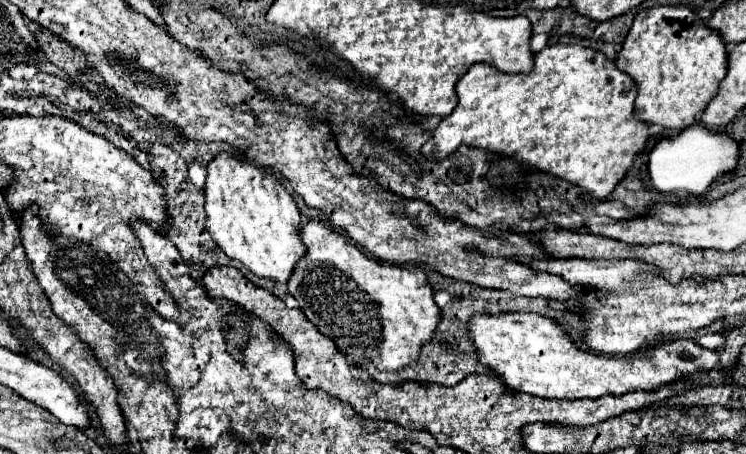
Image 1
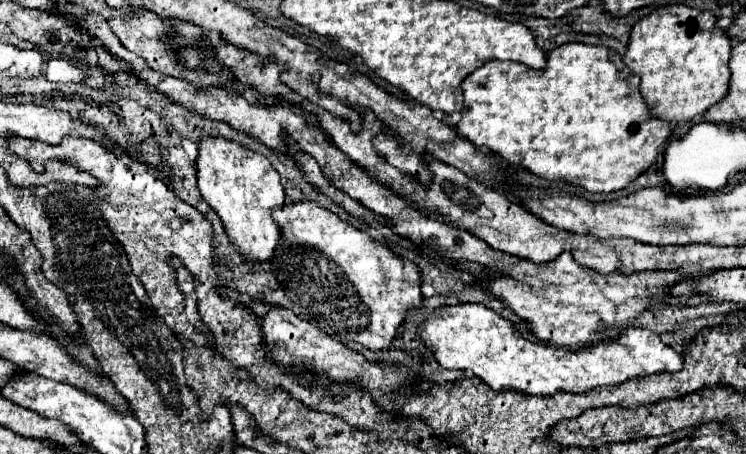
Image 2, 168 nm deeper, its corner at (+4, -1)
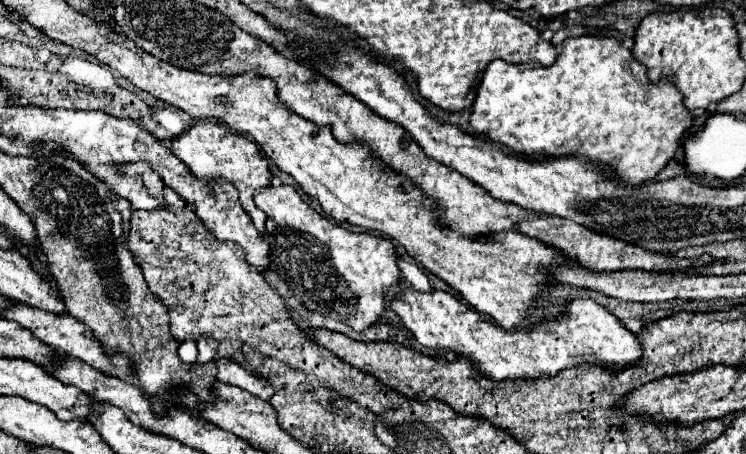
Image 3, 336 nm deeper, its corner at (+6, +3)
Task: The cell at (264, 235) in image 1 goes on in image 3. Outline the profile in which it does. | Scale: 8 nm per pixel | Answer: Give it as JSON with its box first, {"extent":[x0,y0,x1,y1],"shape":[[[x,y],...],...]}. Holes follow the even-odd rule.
{"extent":[170,120,270,232],"shape":[[[200,120],[194,126],[190,126],[188,130],[184,130],[180,136],[176,136],[172,140],[170,150],[188,164],[188,168],[200,178],[200,180],[218,180],[218,178],[226,178],[230,182],[234,182],[234,186],[240,192],[240,204],[242,208],[248,212],[248,216],[252,218],[254,226],[262,232],[264,230],[264,222],[262,216],[266,216],[260,208],[256,208],[252,196],[256,192],[256,188],[262,188],[266,184],[270,184],[270,170],[268,170],[268,162],[266,156],[260,152],[260,148],[250,142],[248,138],[244,138],[242,134],[232,134],[232,132],[224,132],[226,128],[220,122],[212,122],[212,120]]]}

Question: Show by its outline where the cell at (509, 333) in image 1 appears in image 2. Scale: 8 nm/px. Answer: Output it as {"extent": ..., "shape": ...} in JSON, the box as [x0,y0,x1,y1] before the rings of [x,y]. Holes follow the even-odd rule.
{"extent":[418,304,684,396],"shape":[[[454,304],[436,310],[418,330],[434,350],[436,360],[448,370],[466,370],[484,380],[494,392],[516,390],[532,396],[554,396],[558,392],[590,392],[602,386],[618,386],[632,378],[682,370],[684,356],[664,344],[656,332],[628,328],[616,340],[604,340],[592,348],[568,350],[544,342],[532,342],[516,334],[510,320],[484,304]]]}

